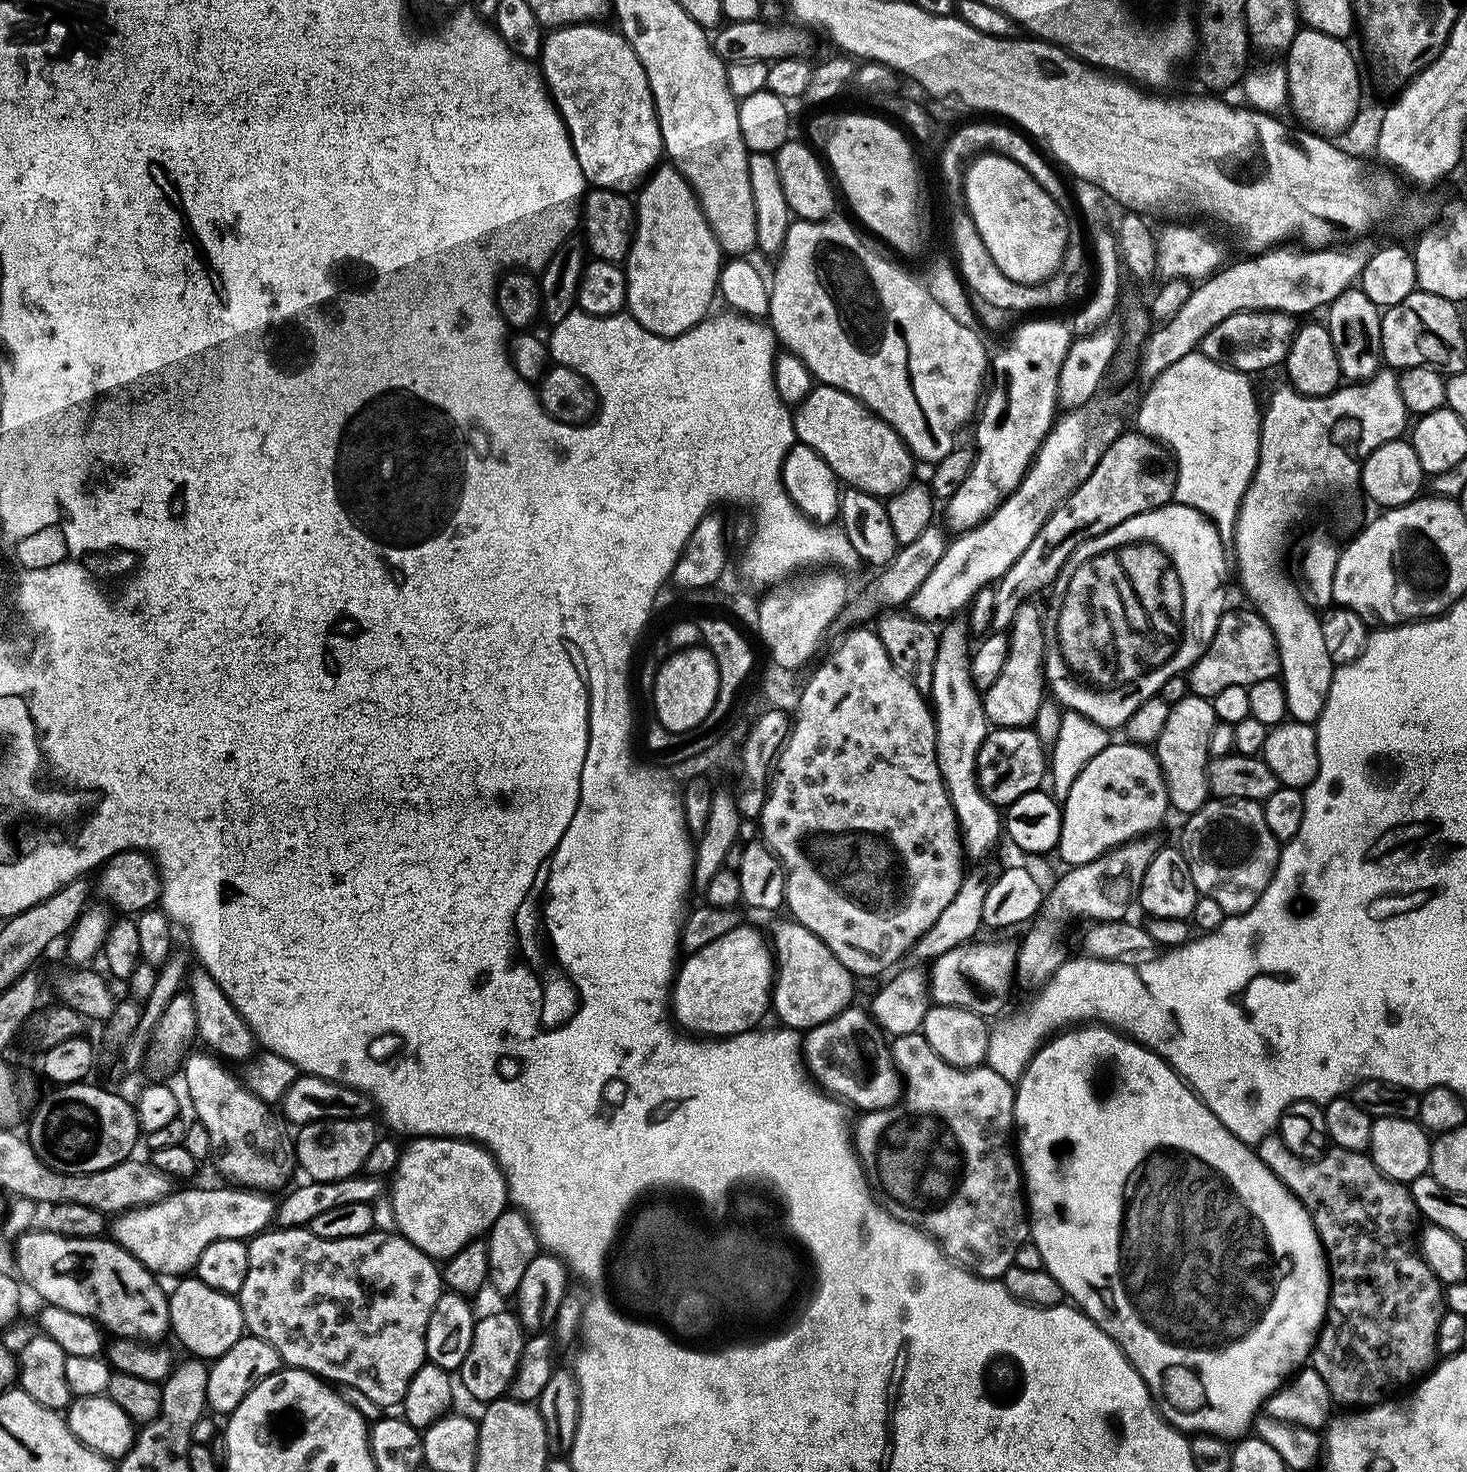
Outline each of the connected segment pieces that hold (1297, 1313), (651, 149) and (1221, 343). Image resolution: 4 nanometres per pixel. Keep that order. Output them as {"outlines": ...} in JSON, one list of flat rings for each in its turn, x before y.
{"outlines":[[[1084,1026,1079,1030,1068,1030,1055,1038,1049,1039,1047,1043,1036,1051,1032,1061,1029,1062,1023,1074,1020,1075,1014,1091,1016,1093,1014,1124,1018,1132,1020,1128,1018,1165,1022,1173,1022,1192,1026,1197,1026,1220,1030,1225,1031,1243,1035,1244,1038,1250,1040,1263,1044,1271,1049,1272,1056,1285,1064,1291,1065,1297,1075,1307,1079,1308,1085,1316,1089,1316,1124,1351,1124,1356,1132,1363,1134,1370,1144,1379,1145,1386,1148,1387,1149,1392,1155,1397,1154,1403,1159,1415,1163,1416,1173,1428,1183,1430,1188,1434,1207,1434,1219,1438,1228,1438,1226,1436,1243,1437,1247,1433,1244,1431,1251,1426,1252,1419,1256,1416,1256,1411,1259,1408,1261,1411,1267,1405,1268,1399,1275,1392,1280,1391,1289,1377,1311,1357,1312,1349,1318,1339,1318,1333,1321,1331,1321,1329,1319,1330,1320,1323,1323,1322,1324,1315,1327,1312,1329,1315,1330,1312,1330,1271,1320,1243,1320,1235,1312,1224,1312,1213,1304,1209,1304,1203,1260,1161,1259,1156,1256,1155,1249,1145,1244,1144,1234,1133,1224,1128,1223,1122,1200,1101,1200,1097,1180,1079,1180,1075,1157,1052,1151,1052,1143,1044,1135,1043,1131,1039,1109,1030,1107,1027]],[[573,26,549,31,542,44,542,75,564,118,564,125,568,127,585,181,592,188,628,194,661,163,664,139,646,70,642,70,642,62,638,62,632,45,615,31,606,32,596,27,600,26]],[[1249,310,1235,312,1212,327,1200,341,1198,348,1214,363,1236,371,1253,374,1263,368,1283,365,1288,358,1292,340,1298,331,1297,317,1281,310]]]}

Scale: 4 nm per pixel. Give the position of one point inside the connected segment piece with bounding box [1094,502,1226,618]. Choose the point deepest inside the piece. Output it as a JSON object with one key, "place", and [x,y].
{"place":[1197,553]}

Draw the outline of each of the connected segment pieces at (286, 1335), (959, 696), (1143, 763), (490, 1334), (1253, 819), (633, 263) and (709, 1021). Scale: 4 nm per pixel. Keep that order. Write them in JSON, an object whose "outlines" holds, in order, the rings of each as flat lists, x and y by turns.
{"outlines":[[[304,1226,270,1231,247,1241,246,1282,238,1293,245,1329,274,1346,287,1367,305,1368,337,1385,349,1384,380,1408,399,1405,414,1374,426,1362,426,1322,442,1291,437,1261,392,1230,337,1240,318,1238]],[[948,622,945,623,944,625,948,624,945,626,944,629,940,628,938,635,939,635,939,640,937,642,937,656,936,660,933,663,933,672,932,672,932,682,930,685,930,691,932,691,932,696,930,692,930,700,931,703,934,705,934,719,936,722,936,757,938,758,938,764,940,766,940,772,943,773,944,775,944,783,948,785,948,793,952,797,952,805,954,806,956,810,956,817,960,821,960,828,962,831,962,842,963,845,966,847,966,852,969,857,972,858,980,858,983,856,980,856,983,854,984,851,987,850,988,846,995,840,996,834,1002,830,1002,816,1001,813,996,813,999,812,997,805,991,804,989,800,980,793,980,789,977,788,976,786,976,767,973,764,973,760,975,759,975,752,979,748,979,745,981,741,985,740,985,738,988,736,989,731,990,731,990,723,987,717,984,715,984,704,982,701,982,696,981,693,978,691,976,684,973,680,972,676,972,666,970,663,970,644,968,648,968,640,970,641,970,633,969,629,965,627,965,625,962,623,960,624,950,624,954,622]],[[1131,742,1123,743,1109,743,1097,756,1092,756,1082,774,1074,778,1070,790,1062,797,1058,853,1065,860,1065,865,1090,863,1113,846,1148,832,1153,827,1152,819,1160,820,1164,811,1169,811,1168,794,1155,755,1147,747]],[[492,1312,475,1321,472,1325,470,1348,462,1358,462,1366,458,1370,458,1379,466,1384,474,1398,483,1402,491,1402,503,1397,506,1387,511,1383,522,1353,525,1351,522,1337,522,1324,508,1312]],[[1209,798,1203,806,1187,817,1184,829,1180,832,1178,847,1184,854,1188,877,1194,882,1200,896,1209,896,1222,906,1226,914,1239,914,1250,910,1254,902,1266,890,1270,878,1280,861,1281,845,1270,834,1266,826,1263,807,1255,800,1222,800]],[[671,166,657,167,655,171,647,177,646,183,639,189,639,192,640,204,638,200,638,203,635,205,636,234,632,241,632,248,628,252,628,259,626,261,626,275,628,278,628,303,626,308,632,319,640,323,648,332,654,333,655,336,681,336,683,332,690,330,698,323,698,321,703,320,705,316,709,315,711,308,708,307,711,306,712,299,717,299,718,285,722,280,722,263,720,264,722,253,720,250,720,244,714,238,714,234,706,222,704,209,700,203,696,201,696,196,692,193,692,187,688,185,688,181,685,180,675,168]],[[737,926,722,934,716,941,702,946,687,957,688,961,679,965,674,976,674,991,670,1000,674,1005,675,1017,700,1034,712,1038,733,1036,736,1032,751,1032,761,1023,764,1015,769,1015,770,1001,774,991,774,956,768,953,768,944,752,928]]]}

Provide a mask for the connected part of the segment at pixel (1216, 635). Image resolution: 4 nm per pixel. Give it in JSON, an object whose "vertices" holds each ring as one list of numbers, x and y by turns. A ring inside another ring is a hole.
{"vertices":[[1247,611,1228,612,1217,622,1216,629,1212,632,1212,641,1203,649,1196,664,1187,669,1191,695,1211,698,1226,686,1248,686,1261,674,1277,671,1278,657,1268,626,1255,611]]}

